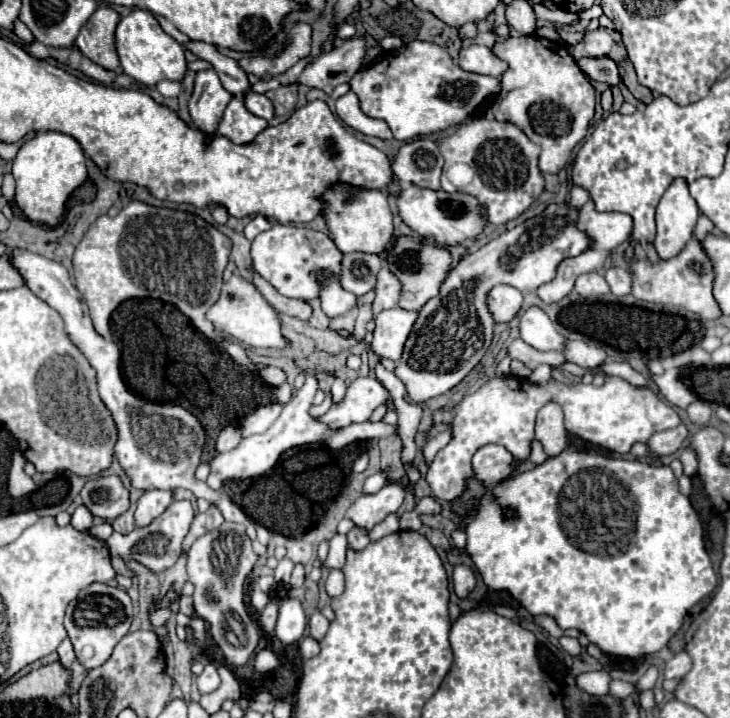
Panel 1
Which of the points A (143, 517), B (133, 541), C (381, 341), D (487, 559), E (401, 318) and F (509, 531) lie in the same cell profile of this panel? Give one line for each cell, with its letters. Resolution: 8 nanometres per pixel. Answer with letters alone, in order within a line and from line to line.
A
B
C E
D F

